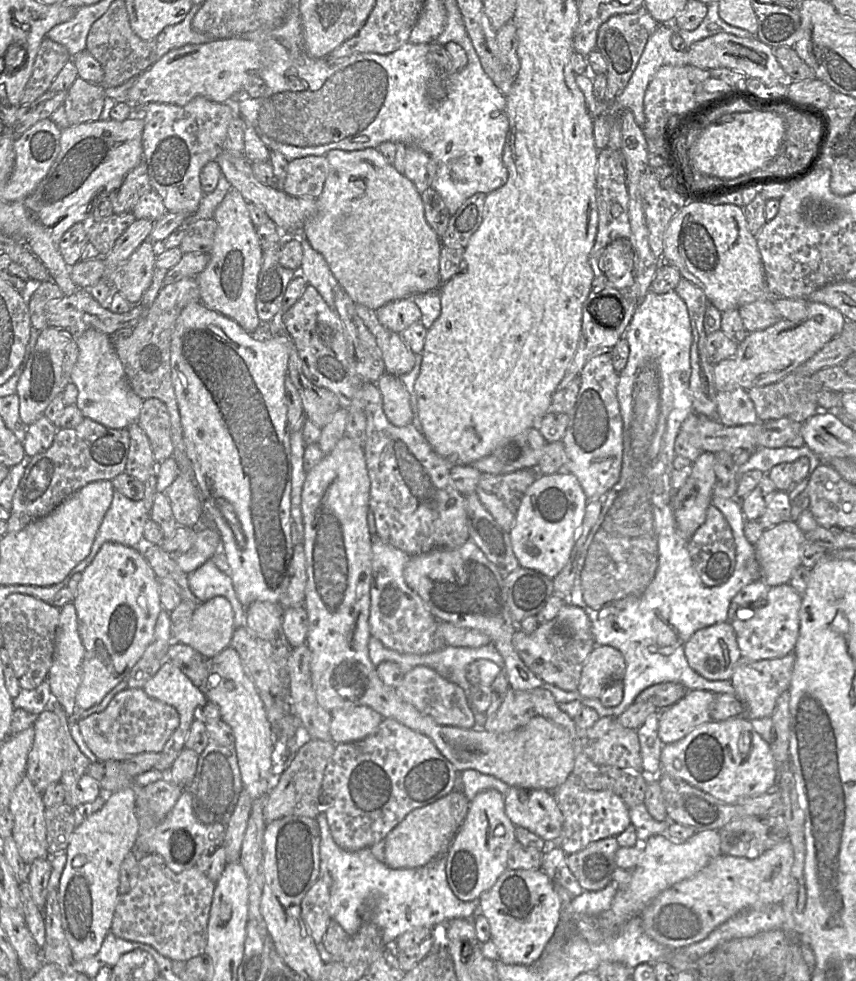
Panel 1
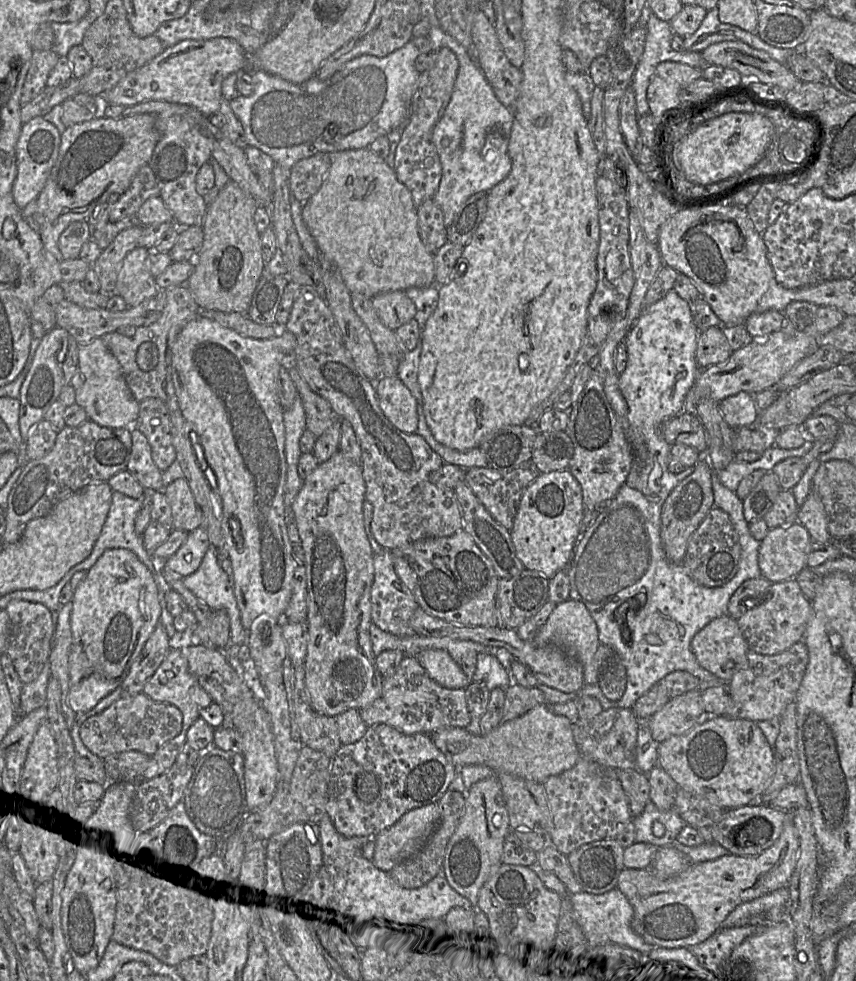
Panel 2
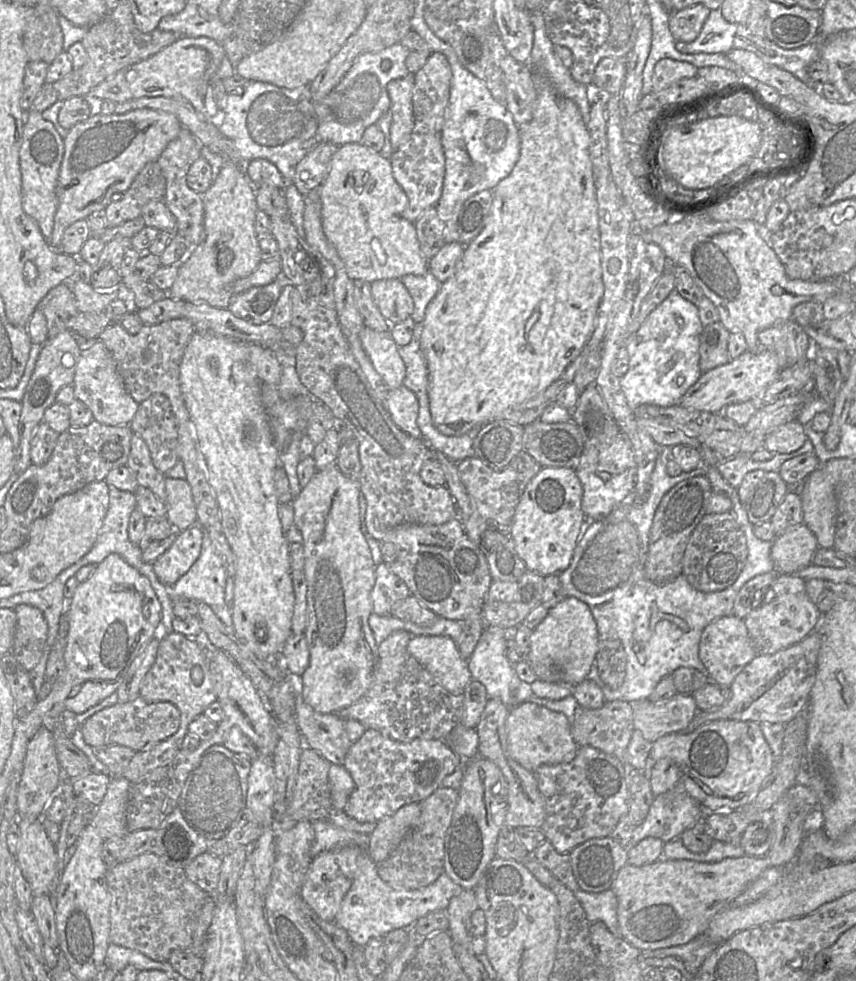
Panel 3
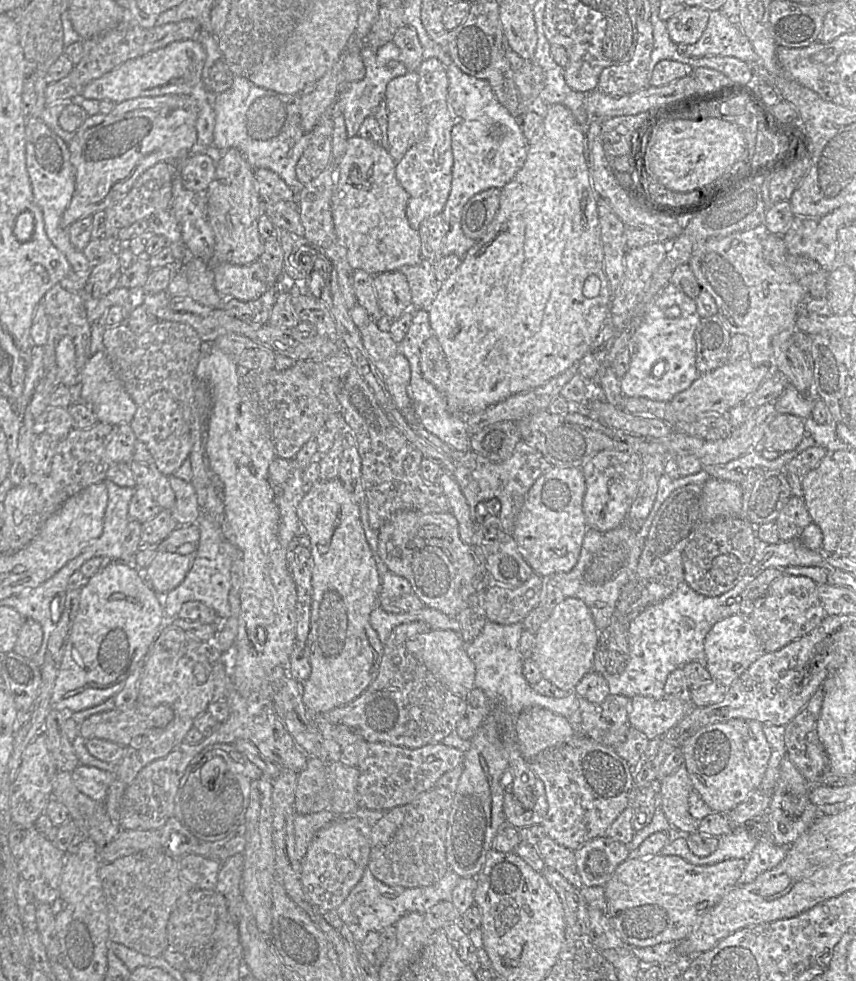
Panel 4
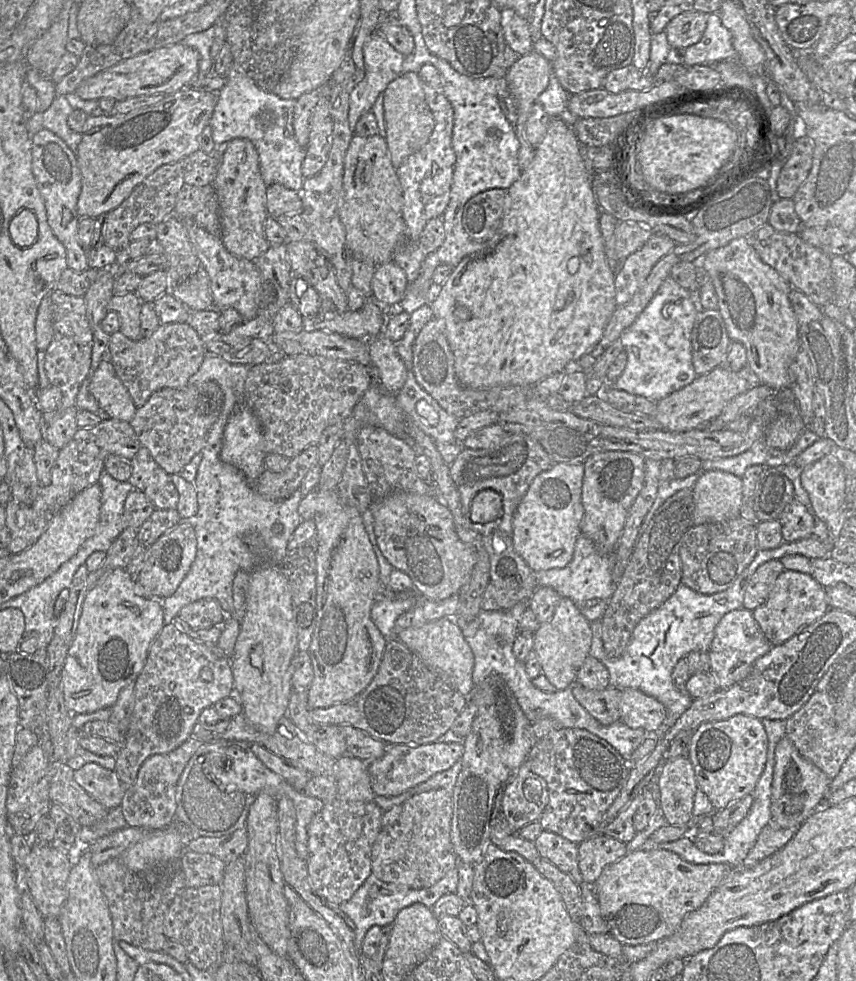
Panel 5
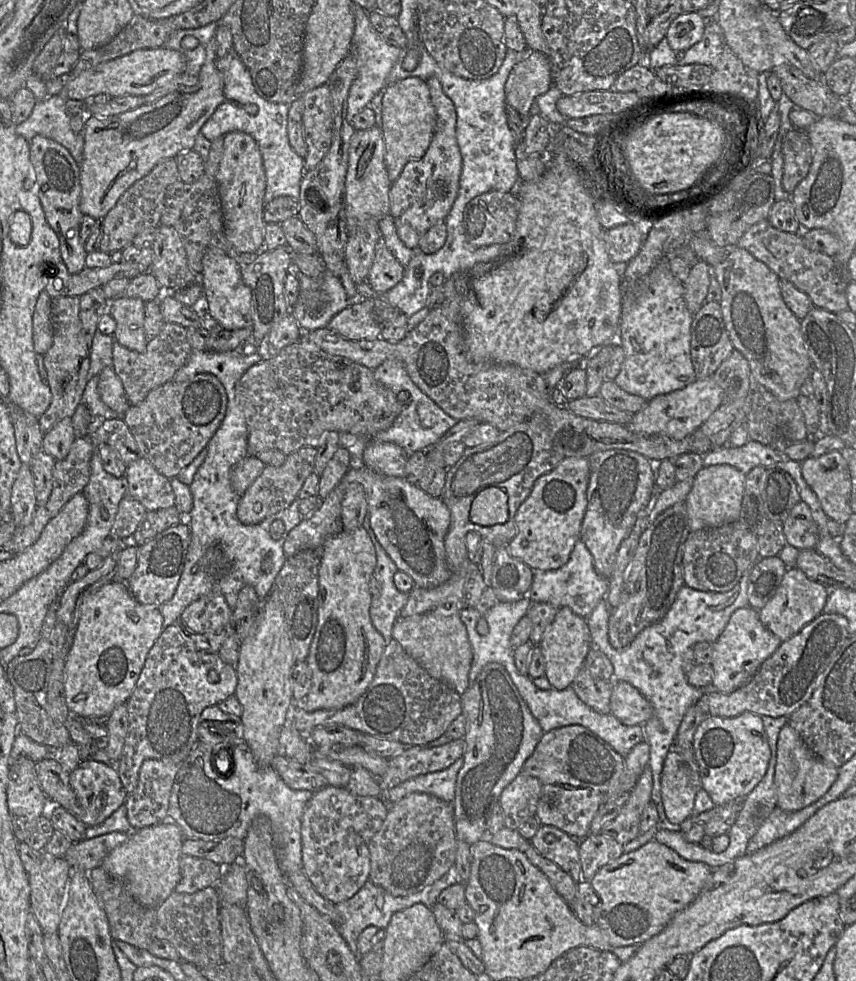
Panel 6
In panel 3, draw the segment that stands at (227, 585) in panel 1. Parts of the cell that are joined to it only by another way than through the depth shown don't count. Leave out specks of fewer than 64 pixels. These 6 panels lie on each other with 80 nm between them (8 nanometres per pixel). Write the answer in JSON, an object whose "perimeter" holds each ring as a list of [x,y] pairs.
{"perimeter":[[[204,533],[198,559],[173,586],[169,587],[173,597],[184,597],[204,602],[211,607],[221,622],[233,629],[231,607],[225,601],[227,568],[207,534]]]}

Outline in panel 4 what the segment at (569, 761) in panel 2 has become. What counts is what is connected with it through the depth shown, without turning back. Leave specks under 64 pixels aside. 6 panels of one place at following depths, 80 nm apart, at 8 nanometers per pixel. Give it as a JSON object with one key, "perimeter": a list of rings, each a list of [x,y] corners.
{"perimeter":[[[541,707],[523,710],[516,717],[515,732],[520,751],[527,761],[575,735],[571,724],[563,716]]]}

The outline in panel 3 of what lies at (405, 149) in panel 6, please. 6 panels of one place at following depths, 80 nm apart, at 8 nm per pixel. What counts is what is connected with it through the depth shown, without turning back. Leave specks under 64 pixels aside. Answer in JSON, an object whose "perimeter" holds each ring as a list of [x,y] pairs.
{"perimeter":[[[414,74],[391,80],[387,84],[390,98],[390,142],[392,153],[408,138],[414,127],[412,89]]]}

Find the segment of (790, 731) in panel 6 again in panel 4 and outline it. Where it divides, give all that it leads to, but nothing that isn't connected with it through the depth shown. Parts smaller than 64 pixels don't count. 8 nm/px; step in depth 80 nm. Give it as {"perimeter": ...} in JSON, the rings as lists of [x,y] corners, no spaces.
{"perimeter":[[[785,756],[780,764],[778,779],[772,792],[772,800],[767,812],[768,837],[776,844],[789,847],[819,817],[819,810],[809,798],[812,785],[797,767]]]}

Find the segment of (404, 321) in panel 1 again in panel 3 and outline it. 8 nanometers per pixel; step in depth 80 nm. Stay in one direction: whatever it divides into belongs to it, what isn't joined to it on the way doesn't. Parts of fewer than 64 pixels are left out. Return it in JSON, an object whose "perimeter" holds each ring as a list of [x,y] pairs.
{"perimeter":[[[382,279],[371,283],[372,299],[390,325],[412,315],[413,299],[401,279]]]}

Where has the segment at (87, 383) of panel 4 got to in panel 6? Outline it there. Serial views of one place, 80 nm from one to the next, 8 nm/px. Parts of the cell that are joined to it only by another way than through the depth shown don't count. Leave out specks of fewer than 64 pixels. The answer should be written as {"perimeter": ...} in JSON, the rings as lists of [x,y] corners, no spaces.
{"perimeter":[[[110,366],[98,374],[97,390],[103,403],[122,418],[131,406],[125,394],[122,382]]]}

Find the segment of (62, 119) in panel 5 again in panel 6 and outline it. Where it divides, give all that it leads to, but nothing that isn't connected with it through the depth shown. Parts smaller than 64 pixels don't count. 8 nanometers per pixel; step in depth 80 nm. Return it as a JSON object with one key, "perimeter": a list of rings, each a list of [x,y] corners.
{"perimeter":[[[54,76],[46,81],[48,97],[36,102],[28,119],[16,125],[16,133],[27,141],[36,135],[50,138],[69,150],[80,166],[83,160],[84,136],[70,127],[66,97],[62,94],[65,77]]]}

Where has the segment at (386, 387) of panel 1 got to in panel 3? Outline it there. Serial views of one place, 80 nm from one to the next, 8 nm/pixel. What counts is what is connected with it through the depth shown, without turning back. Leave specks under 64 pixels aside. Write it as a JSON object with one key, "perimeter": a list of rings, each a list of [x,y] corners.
{"perimeter":[[[402,385],[389,390],[382,404],[399,429],[412,437],[424,440],[417,425],[419,404],[414,392]]]}

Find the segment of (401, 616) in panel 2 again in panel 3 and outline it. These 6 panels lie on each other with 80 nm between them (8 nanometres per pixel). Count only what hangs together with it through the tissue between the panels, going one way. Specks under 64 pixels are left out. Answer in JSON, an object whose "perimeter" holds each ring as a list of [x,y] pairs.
{"perimeter":[[[383,561],[376,566],[375,585],[371,592],[373,612],[391,615],[394,604],[411,595],[406,583],[393,573]]]}

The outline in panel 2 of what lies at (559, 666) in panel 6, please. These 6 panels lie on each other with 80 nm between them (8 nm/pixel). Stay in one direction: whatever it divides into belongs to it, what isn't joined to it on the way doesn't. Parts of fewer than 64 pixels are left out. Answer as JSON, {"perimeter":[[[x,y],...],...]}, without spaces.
{"perimeter":[[[568,599],[556,604],[546,623],[536,631],[533,642],[537,645],[553,645],[584,666],[591,662],[599,645],[598,629],[587,607],[580,601]]]}

